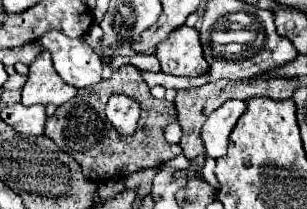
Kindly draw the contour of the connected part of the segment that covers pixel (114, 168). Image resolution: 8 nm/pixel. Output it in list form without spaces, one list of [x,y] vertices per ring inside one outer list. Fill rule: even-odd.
[[[125,64],[115,70],[109,80],[101,80],[95,86],[77,90],[75,98],[71,98],[65,106],[59,106],[55,114],[49,116],[45,122],[45,136],[51,138],[63,152],[73,156],[81,164],[83,174],[89,180],[107,182],[113,178],[127,178],[137,170],[155,168],[181,154],[181,146],[169,144],[163,136],[165,126],[171,120],[177,120],[175,104],[153,98],[149,94],[147,82],[141,76],[141,70],[137,66]],[[111,94],[125,94],[141,106],[141,118],[133,136],[121,136],[117,134],[117,130],[113,130],[113,126],[109,126],[109,120],[105,118],[103,110]]]

